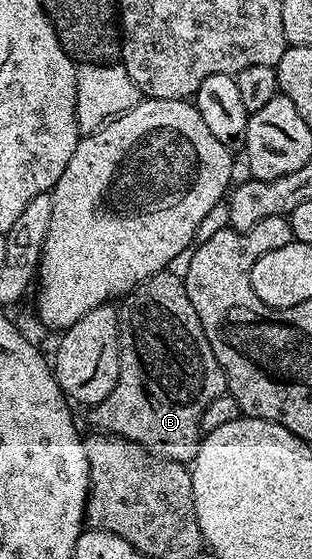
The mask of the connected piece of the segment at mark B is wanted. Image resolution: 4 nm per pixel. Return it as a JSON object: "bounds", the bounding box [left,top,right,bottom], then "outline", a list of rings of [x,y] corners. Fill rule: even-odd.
{"bounds":[88,271,227,462],"outline":[[[168,271],[156,273],[128,294],[123,304],[125,310],[122,308],[119,313],[119,383],[115,383],[115,391],[111,391],[111,395],[107,395],[103,403],[88,410],[89,421],[97,425],[93,427],[100,432],[122,437],[124,441],[140,447],[146,454],[162,461],[192,462],[201,446],[201,417],[209,404],[219,399],[227,389],[223,367],[219,367],[219,359],[215,359],[215,351],[211,351],[211,343],[203,331],[203,323],[199,323],[199,315],[195,315],[195,307],[191,307],[191,299],[187,299],[187,287],[182,278]]]}

